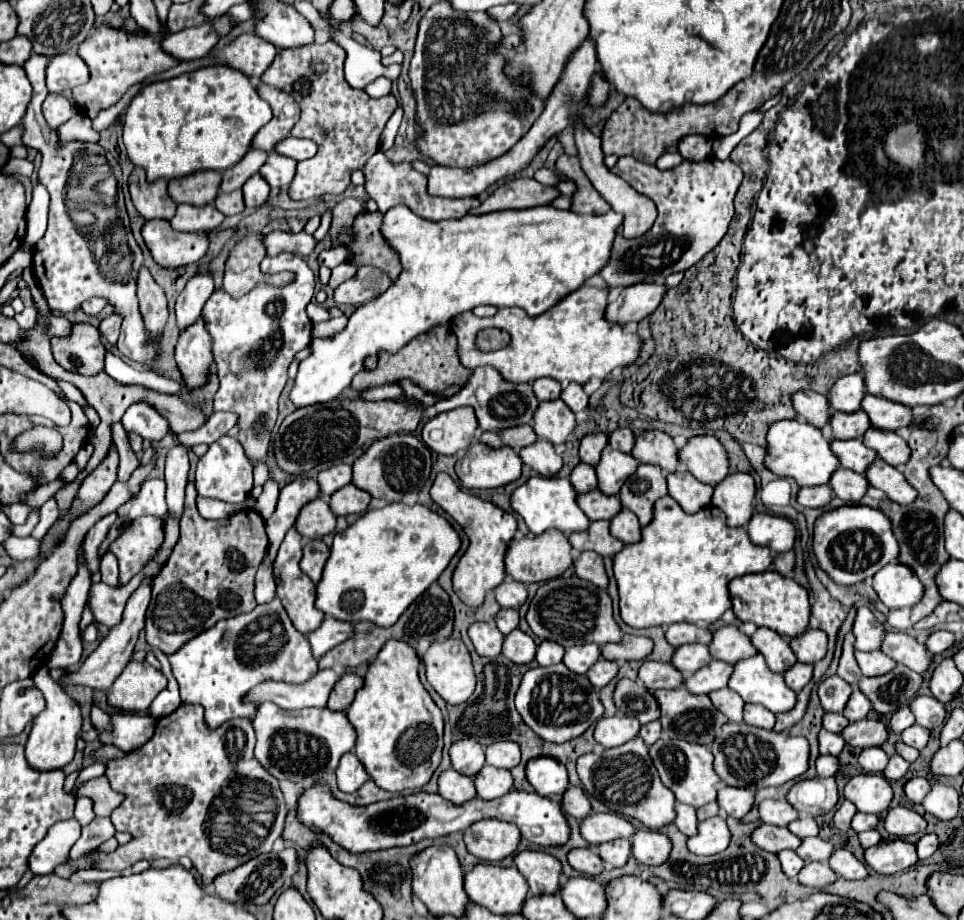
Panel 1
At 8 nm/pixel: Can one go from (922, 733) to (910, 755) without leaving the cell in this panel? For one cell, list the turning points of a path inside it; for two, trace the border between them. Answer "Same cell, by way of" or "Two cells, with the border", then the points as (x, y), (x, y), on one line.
Two cells, with the border (898, 737), (901, 738), (908, 746), (913, 746), (916, 750), (919, 751)

